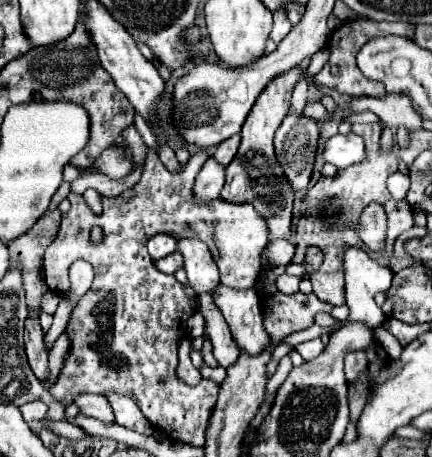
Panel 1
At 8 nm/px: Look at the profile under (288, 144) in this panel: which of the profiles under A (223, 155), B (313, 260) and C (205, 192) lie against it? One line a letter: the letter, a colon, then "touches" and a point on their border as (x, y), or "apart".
A: apart
B: apart
C: apart

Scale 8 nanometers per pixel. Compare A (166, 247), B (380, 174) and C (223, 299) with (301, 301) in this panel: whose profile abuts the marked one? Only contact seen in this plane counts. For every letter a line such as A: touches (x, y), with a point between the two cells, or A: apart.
A: apart
B: touches (320, 299)
C: touches (262, 317)

